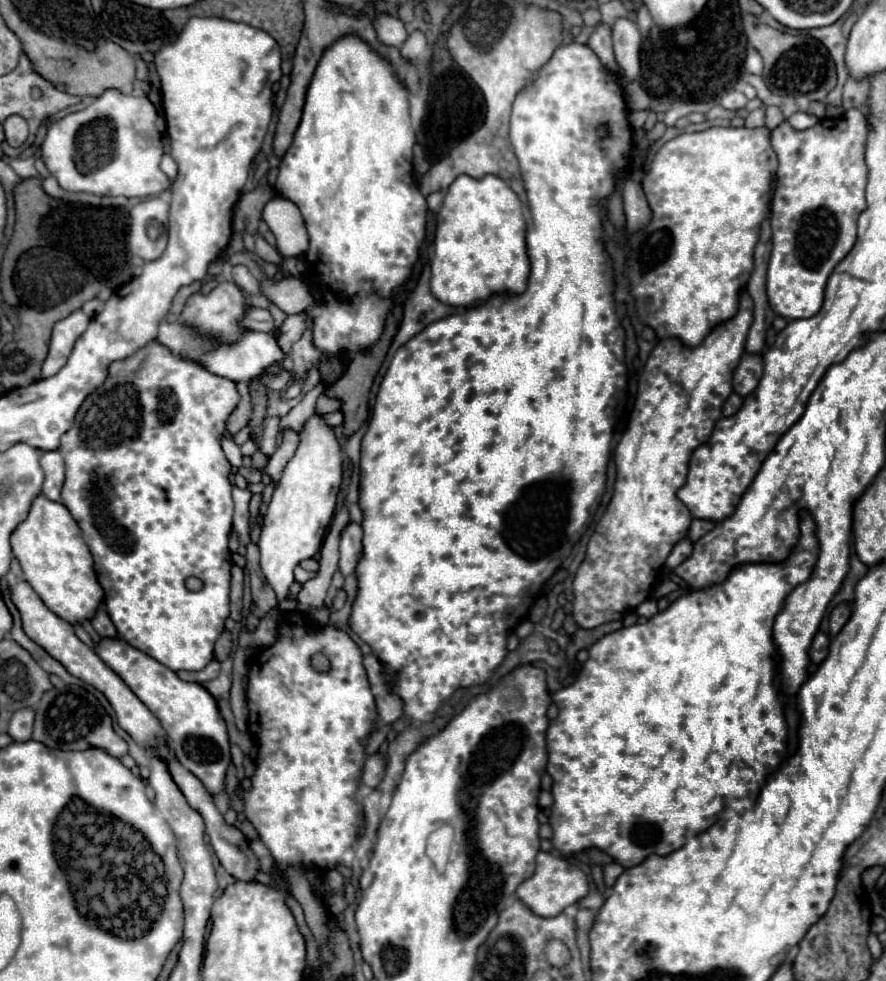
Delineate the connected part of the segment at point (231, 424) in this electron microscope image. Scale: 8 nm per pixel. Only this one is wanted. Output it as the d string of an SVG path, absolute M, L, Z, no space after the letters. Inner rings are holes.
M237 383L237 393L239 393L239 403L227 421L227 433L229 435L235 435L239 429L243 429L249 421L249 415L251 415L251 397L249 397L247 383Z

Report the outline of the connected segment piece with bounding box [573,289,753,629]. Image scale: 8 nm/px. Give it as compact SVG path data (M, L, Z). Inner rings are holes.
M743 289L737 315L713 327L713 331L703 339L699 347L687 349L677 339L663 339L651 351L639 377L637 401L631 413L629 427L615 449L617 479L613 497L607 505L607 511L599 519L595 533L591 535L591 541L587 545L587 557L581 563L573 581L573 615L579 627L593 629L607 621L621 619L623 613L633 611L639 603L643 603L649 597L657 571L665 565L665 559L671 553L673 545L687 535L687 529L691 525L691 513L679 501L677 491L687 483L691 453L709 439L715 423L721 419L721 407L725 399L733 393L733 371L741 361L741 355L745 353L745 339L751 321L753 301Z

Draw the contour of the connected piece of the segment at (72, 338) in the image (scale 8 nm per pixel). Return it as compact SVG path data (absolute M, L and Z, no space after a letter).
M81 309L73 311L69 317L55 323L53 335L51 335L51 351L49 351L49 355L43 363L43 369L41 369L43 379L57 375L57 371L67 363L73 343L77 341L77 337L83 335L87 325L89 325L89 319Z

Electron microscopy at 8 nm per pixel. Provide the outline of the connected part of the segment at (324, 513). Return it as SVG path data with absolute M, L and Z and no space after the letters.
M315 413L305 423L305 431L299 437L299 449L287 463L283 477L275 487L257 543L261 551L261 571L273 585L279 603L287 599L289 587L293 585L295 565L299 565L299 561L303 559L311 559L321 549L327 525L333 519L335 501L341 485L341 445L335 439L331 427L323 423L323 417Z

